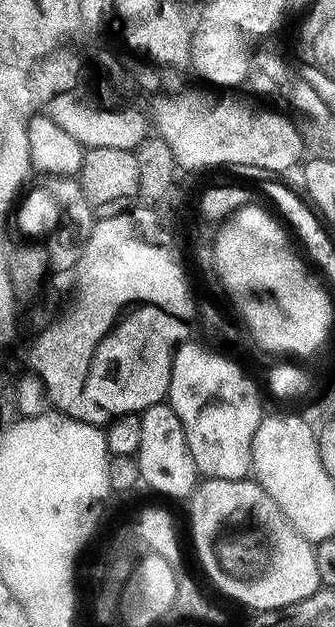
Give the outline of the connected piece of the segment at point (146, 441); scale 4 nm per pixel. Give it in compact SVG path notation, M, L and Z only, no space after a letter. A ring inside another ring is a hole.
M164 401L144 409L139 419L141 443L138 458L143 469L143 483L159 495L186 500L198 488L201 476L189 449L189 441L185 441L185 429L181 429L181 421L177 421L177 413L173 413L170 403Z

